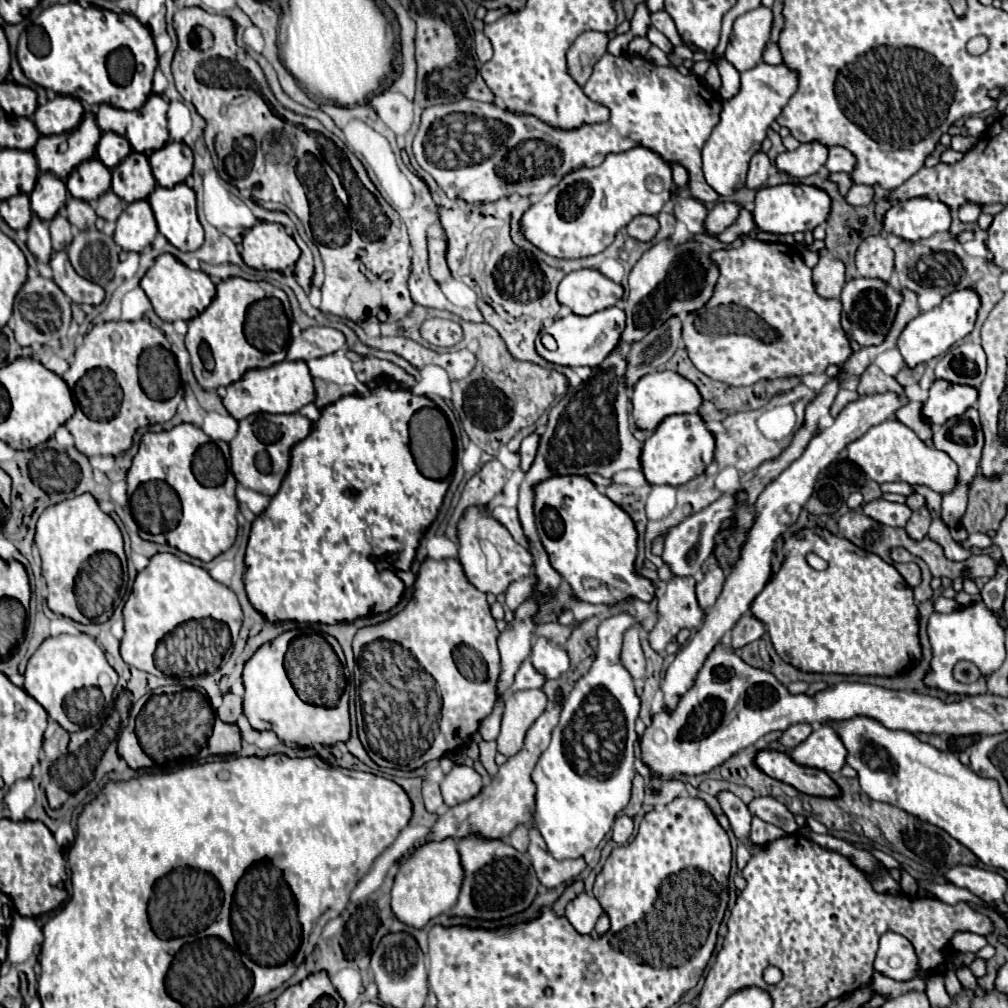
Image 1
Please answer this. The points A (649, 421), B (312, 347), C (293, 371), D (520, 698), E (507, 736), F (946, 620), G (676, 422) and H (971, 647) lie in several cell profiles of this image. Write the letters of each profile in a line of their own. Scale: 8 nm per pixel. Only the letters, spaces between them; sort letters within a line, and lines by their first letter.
A
B
C
D E
F H
G

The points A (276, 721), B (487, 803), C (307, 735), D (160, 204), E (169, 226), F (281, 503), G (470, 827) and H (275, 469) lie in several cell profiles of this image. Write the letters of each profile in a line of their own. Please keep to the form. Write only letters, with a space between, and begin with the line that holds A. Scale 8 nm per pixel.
A C
B G
D E
F
H

